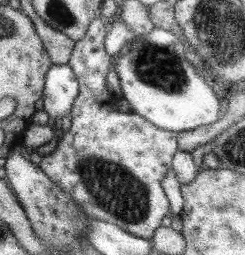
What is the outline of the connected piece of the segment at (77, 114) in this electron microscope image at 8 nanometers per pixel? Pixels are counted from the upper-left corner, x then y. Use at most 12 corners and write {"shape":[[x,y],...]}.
{"shape":[[112,19],[69,59],[72,125],[39,167],[88,217],[152,239],[178,134],[114,111]]}

